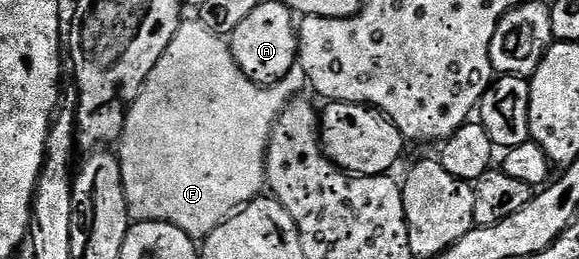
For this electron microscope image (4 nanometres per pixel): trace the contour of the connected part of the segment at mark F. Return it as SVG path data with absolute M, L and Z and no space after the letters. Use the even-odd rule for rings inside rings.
M195 17L188 18L180 23L173 41L169 41L169 49L165 49L161 61L157 61L157 65L153 65L153 73L149 73L137 101L127 112L127 124L123 130L123 138L117 144L129 217L136 223L161 221L162 223L177 225L190 239L196 241L206 239L209 233L213 233L213 229L217 229L217 225L221 225L226 219L230 219L236 211L264 194L267 187L267 146L271 141L271 135L275 132L275 123L278 122L279 115L290 105L292 99L304 94L307 86L305 69L298 65L280 83L270 85L254 83L252 79L245 77L245 73L237 65L228 40L224 36L213 34L205 24L200 23L198 18Z

